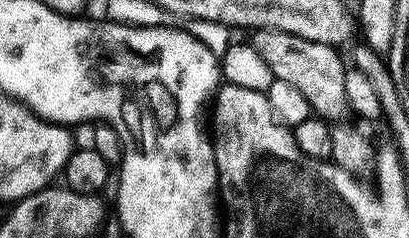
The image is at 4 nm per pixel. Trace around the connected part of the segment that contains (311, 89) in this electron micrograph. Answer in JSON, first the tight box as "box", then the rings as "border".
{"box":[251,29,351,123],"border":[[[258,29],[252,34],[251,43],[267,59],[274,78],[283,83],[295,83],[307,99],[310,110],[321,120],[341,123],[351,113],[351,102],[347,95],[345,70],[347,62],[340,57],[338,50],[327,43],[315,43],[299,35],[291,35],[278,29]]]}

